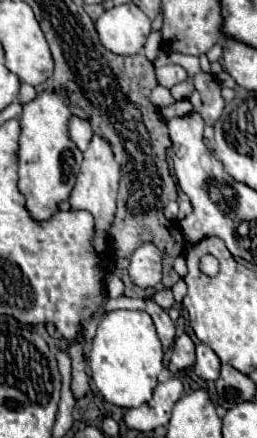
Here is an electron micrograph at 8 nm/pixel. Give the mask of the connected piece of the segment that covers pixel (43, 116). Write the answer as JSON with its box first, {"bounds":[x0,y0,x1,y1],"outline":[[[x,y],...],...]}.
{"bounds":[19,92,83,220],"outline":[[[47,92],[35,96],[35,100],[23,104],[19,116],[19,190],[27,200],[27,208],[37,220],[51,218],[69,198],[77,172],[81,168],[83,152],[69,138],[71,110],[61,92]]]}

